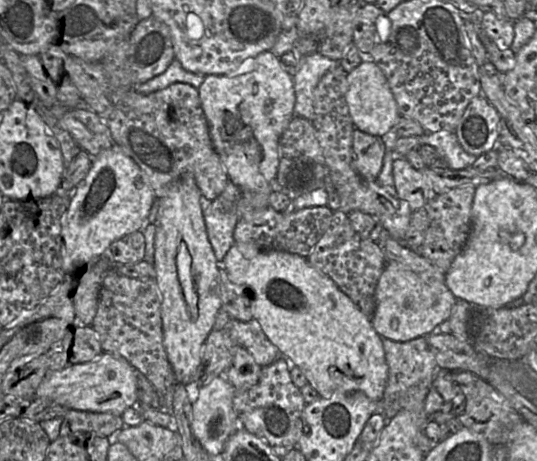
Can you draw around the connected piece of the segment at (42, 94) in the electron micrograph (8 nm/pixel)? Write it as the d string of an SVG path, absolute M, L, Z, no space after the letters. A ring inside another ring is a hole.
M20 55L20 57L28 74L30 86L43 104L51 109L54 104L58 103L57 84L45 72L39 56Z

